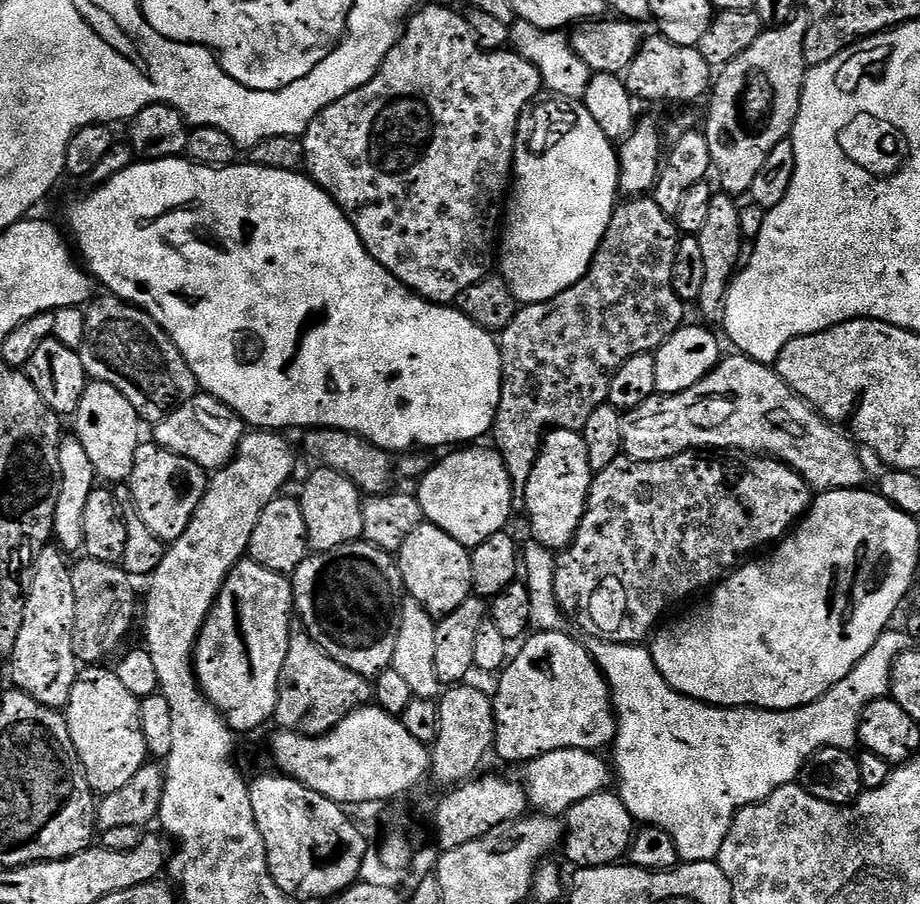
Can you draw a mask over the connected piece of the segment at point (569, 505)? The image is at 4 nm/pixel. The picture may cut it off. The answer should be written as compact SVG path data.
M553 428L543 437L540 450L536 454L534 470L530 470L530 482L526 482L522 505L523 511L528 511L528 520L532 523L531 539L535 543L549 550L563 550L572 543L588 505L593 475L590 462L586 458L586 442L580 432Z

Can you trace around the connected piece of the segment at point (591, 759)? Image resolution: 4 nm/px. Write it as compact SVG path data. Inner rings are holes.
M567 748L527 761L522 768L522 783L528 794L529 805L537 813L560 818L568 813L574 802L582 802L582 798L590 798L590 794L605 791L613 783L614 772L609 761L607 764L602 757L594 752Z

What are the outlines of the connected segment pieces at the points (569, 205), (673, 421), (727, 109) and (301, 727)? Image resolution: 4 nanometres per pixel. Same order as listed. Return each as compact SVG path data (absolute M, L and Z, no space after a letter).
M590 110L576 112L576 116L580 116L580 124L572 128L572 136L568 136L564 144L552 144L552 152L548 152L548 156L536 156L536 160L524 152L524 136L530 136L528 124L519 121L516 127L514 179L502 220L502 235L498 240L498 272L521 305L546 302L577 284L587 274L618 203L620 160L617 149L613 141L602 134Z
M725 355L706 378L690 390L673 396L651 396L633 412L621 415L623 455L638 462L668 460L679 452L693 450L735 450L755 452L788 464L799 474L809 488L817 493L831 492L834 488L859 489L864 480L864 464L856 453L857 445L847 435L843 436L837 425L828 423L801 396L782 379L775 367L759 364L749 356Z
M793 18L787 24L777 24L760 33L759 38L748 50L742 50L738 58L715 73L707 97L708 117L704 120L702 131L710 142L710 158L714 176L720 179L721 193L733 198L748 196L750 186L754 186L754 178L766 158L778 142L789 139L792 127L798 118L800 99L804 89L806 65L804 62L804 35L806 34L807 19Z
M293 623L288 634L286 662L280 671L280 697L274 717L281 729L300 732L303 736L324 736L349 712L365 707L372 699L372 684L365 677L334 662L334 658L310 638L303 624Z

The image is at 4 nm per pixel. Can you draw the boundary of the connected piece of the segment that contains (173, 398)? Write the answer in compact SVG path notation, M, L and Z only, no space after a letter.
M111 294L100 295L87 305L84 313L86 338L78 349L82 366L86 370L89 381L106 382L114 386L114 390L122 390L126 402L134 406L141 421L148 423L149 420L149 425L155 426L166 419L173 410L182 407L185 402L198 394L194 374L186 358L182 358L178 346L174 346L174 342L166 334L166 330L162 330L162 326L158 326L158 322L154 322L154 318L150 318L150 314L146 314L143 308L135 308L132 304L127 304L125 300L119 300L117 296Z

